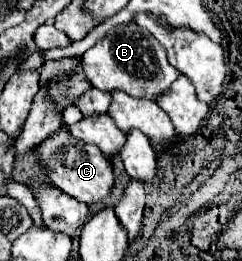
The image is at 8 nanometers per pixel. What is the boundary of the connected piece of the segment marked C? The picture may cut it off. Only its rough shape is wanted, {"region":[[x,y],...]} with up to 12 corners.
{"region":[[61,131],[37,147],[53,185],[91,205],[115,173],[97,145]]}

